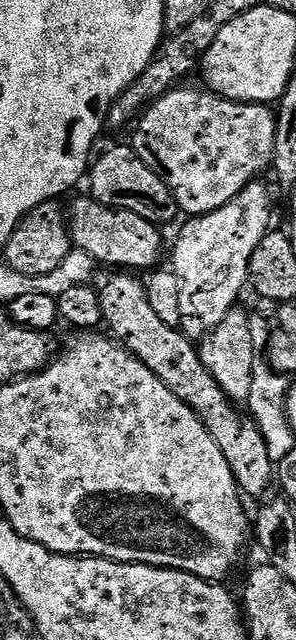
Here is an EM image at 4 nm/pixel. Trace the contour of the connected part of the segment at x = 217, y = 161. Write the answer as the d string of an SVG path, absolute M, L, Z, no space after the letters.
M170 88L147 107L133 126L132 148L168 183L187 218L203 217L236 199L261 169L271 168L278 118L269 104L230 101L205 88L182 88Z

